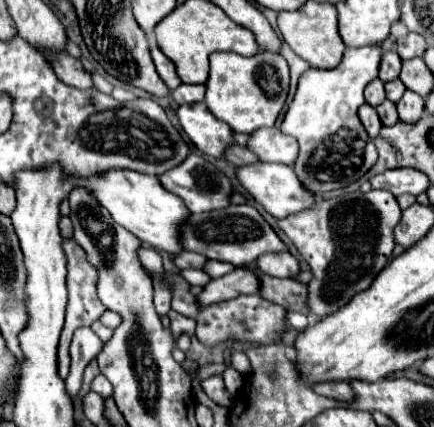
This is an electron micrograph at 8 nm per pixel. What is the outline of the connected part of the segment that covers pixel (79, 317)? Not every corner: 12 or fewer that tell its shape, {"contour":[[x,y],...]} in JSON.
{"contour":[[64,241],[68,309],[58,343],[58,375],[70,369],[68,347],[78,327],[106,311],[96,271],[78,243]]}

